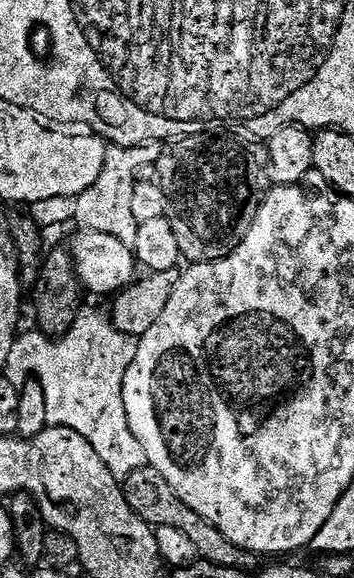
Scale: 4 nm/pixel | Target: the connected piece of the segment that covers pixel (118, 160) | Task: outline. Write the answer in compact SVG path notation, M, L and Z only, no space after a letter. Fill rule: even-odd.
M145 143L145 158L141 158L141 146L108 149L97 180L76 197L77 207L74 223L86 229L99 230L104 234L114 235L127 242L132 241L139 225L133 216L133 210L131 210L131 202L137 183L137 170L154 165L161 155L162 149L160 143ZM109 170L125 170L125 174L109 174Z

